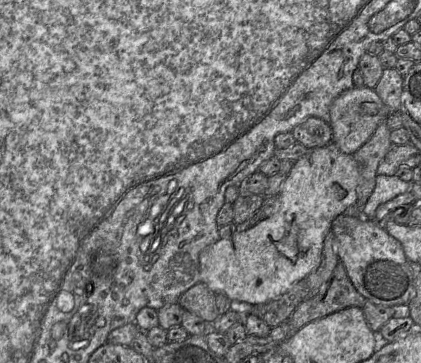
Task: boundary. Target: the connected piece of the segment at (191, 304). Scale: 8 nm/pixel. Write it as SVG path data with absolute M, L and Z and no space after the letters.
M199 282L186 290L179 298L178 304L183 309L201 317L209 324L215 322L220 314L215 304L216 294L204 283Z

